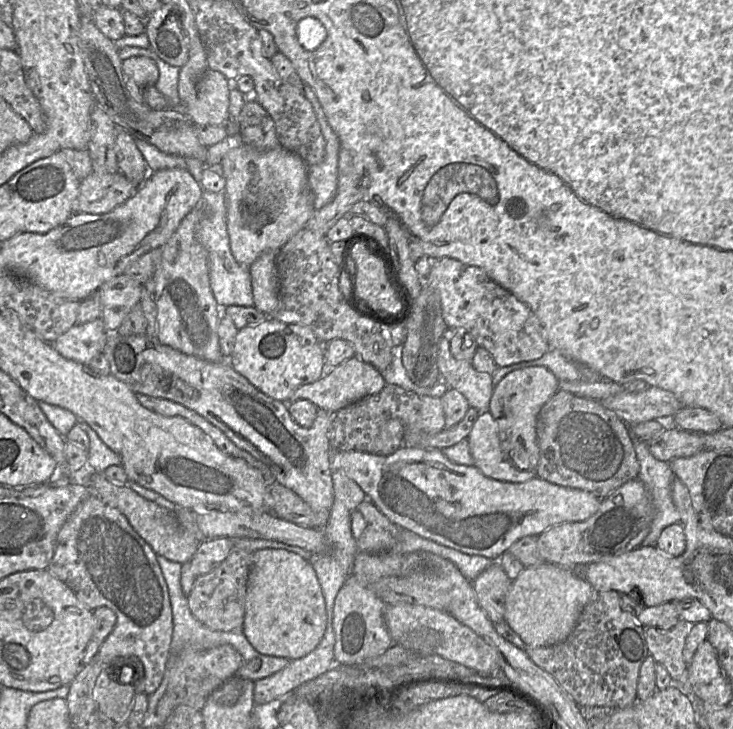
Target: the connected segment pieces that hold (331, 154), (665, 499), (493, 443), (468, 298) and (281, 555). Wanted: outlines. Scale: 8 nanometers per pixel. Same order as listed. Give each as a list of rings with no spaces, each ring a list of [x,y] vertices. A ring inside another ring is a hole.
[[[304,84],[303,94],[309,100],[325,139],[325,156],[319,164],[308,166],[308,187],[312,194],[314,209],[329,203],[336,194],[338,182],[338,156],[340,142],[332,130],[313,89]]]
[[[634,438],[633,442],[640,464],[638,479],[648,490],[655,510],[649,534],[642,545],[656,546],[661,532],[667,526],[681,521],[681,516],[672,500],[672,484],[676,476],[668,463],[656,459],[651,454],[646,442]]]
[[[490,412],[479,413],[467,437],[475,466],[487,477],[522,483],[537,477],[536,470],[516,466],[504,456],[498,440],[497,423]]]
[[[448,257],[432,259],[426,283],[434,287],[440,295],[443,318],[449,329],[463,328],[467,330],[475,338],[478,346],[485,348],[492,355],[498,367],[536,360],[549,350],[546,333],[534,312],[525,303],[494,282],[481,268]]]
[[[282,549],[252,553],[242,632],[259,653],[289,660],[304,657],[320,643],[326,624],[325,599],[309,560]]]

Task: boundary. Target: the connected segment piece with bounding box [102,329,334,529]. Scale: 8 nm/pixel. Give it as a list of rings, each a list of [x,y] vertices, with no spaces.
[[[118,329],[107,331],[102,353],[108,360],[110,374],[125,383],[135,394],[170,400],[193,410],[219,428],[238,448],[247,451],[256,460],[267,465],[275,476],[276,482],[292,490],[310,506],[316,516],[316,528],[324,529],[329,521],[334,502],[329,441],[330,412],[318,409],[311,427],[299,426],[288,412],[287,403],[262,393],[245,377],[236,372],[229,360],[209,362],[186,355],[161,344],[147,334],[122,336]]]

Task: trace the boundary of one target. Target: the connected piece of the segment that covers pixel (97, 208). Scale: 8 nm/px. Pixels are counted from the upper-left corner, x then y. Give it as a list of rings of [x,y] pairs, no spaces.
[[[93,170],[81,181],[75,213],[106,214],[131,198],[138,187],[120,172],[104,174]]]

